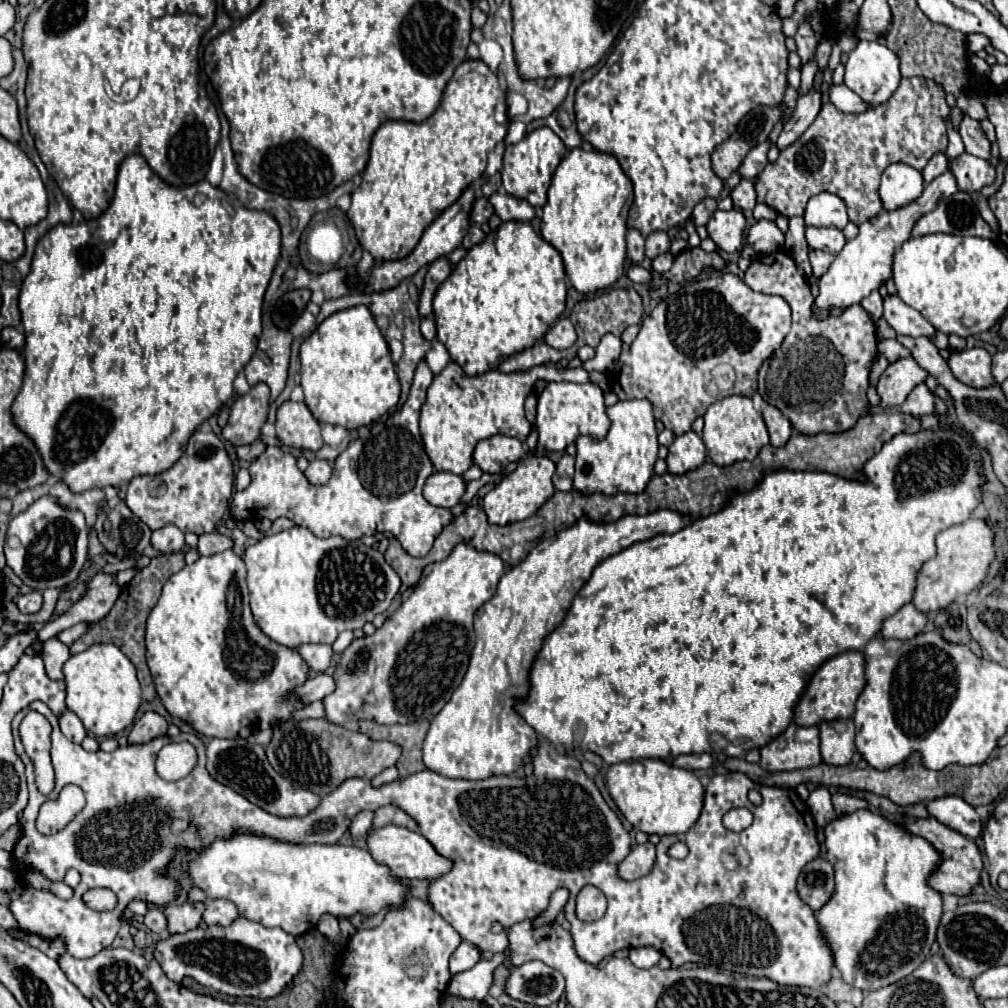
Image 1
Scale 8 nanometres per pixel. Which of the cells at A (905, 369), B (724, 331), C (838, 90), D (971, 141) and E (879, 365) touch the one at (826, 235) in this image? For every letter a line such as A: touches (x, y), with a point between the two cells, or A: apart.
A: apart
B: apart
C: apart
D: apart
E: apart

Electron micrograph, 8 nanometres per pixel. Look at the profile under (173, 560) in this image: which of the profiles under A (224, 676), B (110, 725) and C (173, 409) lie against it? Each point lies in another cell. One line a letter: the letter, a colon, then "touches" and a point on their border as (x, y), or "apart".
A: touches (145, 631)
B: touches (124, 654)
C: apart

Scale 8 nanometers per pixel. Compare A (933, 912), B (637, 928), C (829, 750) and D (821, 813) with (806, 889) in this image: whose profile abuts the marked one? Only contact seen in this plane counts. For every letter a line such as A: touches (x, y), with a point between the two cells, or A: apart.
A: touches (834, 884)
B: touches (797, 890)
C: apart
D: apart

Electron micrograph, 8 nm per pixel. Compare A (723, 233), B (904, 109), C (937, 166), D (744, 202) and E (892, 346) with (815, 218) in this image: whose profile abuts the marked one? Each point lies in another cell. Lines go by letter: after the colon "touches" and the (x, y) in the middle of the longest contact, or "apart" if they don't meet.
A: apart
B: touches (829, 193)
C: apart
D: apart
E: apart

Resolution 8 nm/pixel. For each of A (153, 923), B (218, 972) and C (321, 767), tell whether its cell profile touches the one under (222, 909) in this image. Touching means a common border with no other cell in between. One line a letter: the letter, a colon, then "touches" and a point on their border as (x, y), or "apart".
A: apart
B: touches (221, 925)
C: apart

